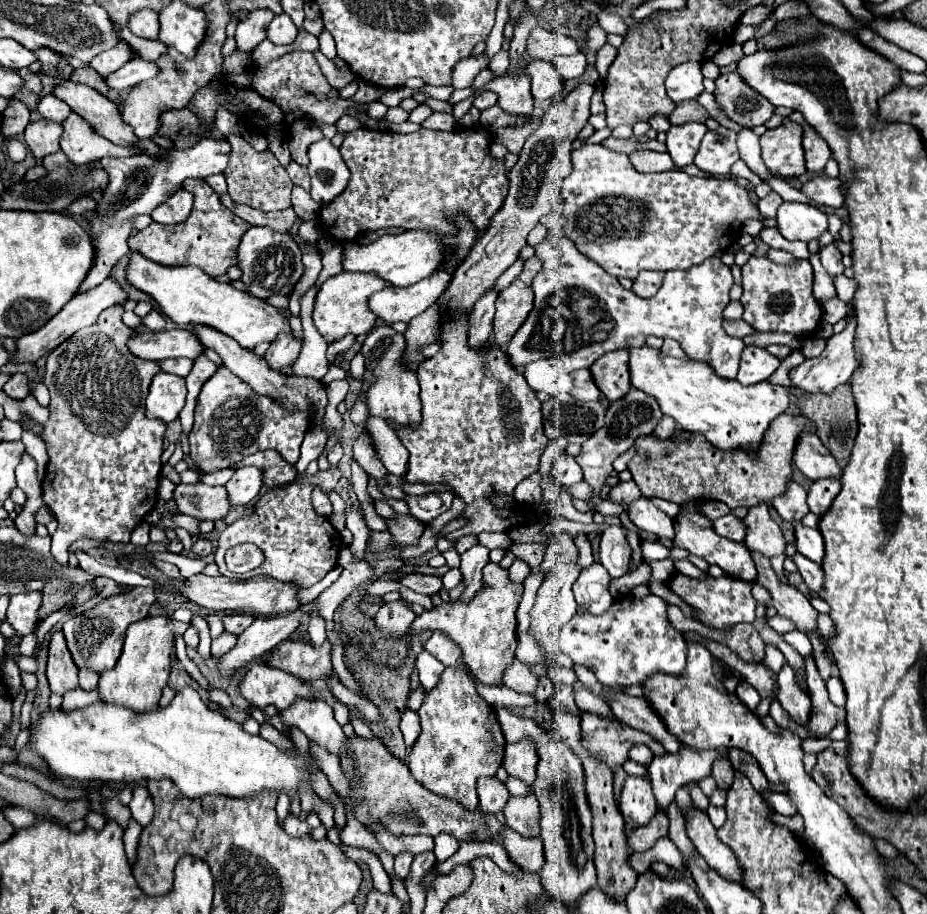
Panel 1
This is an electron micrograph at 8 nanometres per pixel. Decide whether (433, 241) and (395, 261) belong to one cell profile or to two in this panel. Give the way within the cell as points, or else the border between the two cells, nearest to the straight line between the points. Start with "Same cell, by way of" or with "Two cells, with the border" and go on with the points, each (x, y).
Same cell, by way of (414, 256)

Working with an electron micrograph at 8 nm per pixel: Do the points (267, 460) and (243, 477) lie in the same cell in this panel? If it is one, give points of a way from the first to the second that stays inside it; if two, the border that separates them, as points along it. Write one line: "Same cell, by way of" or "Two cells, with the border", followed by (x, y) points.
Two cells, with the border (235, 469), (249, 465), (254, 465), (255, 467), (262, 468), (264, 490)

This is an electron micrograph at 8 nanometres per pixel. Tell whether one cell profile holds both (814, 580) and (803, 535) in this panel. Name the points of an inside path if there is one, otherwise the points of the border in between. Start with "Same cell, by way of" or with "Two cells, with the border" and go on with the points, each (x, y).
Two cells, with the border (798, 553), (803, 554), (804, 556), (806, 556), (806, 558), (812, 560), (812, 562), (821, 565)

